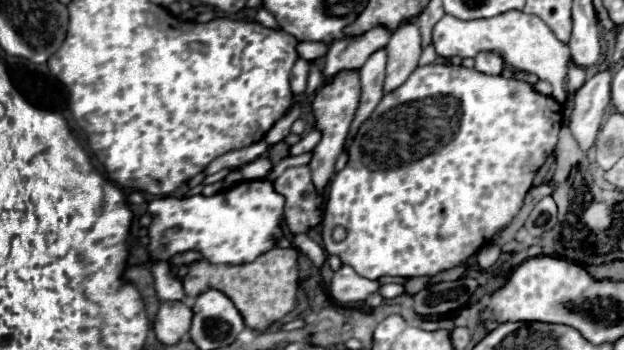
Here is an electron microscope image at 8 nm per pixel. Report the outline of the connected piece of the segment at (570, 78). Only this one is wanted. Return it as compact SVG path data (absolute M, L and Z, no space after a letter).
M572 60L568 63L568 74L567 74L567 85L568 92L570 92L570 96L568 98L572 98L574 96L574 92L584 84L584 80L586 80L586 76L584 76L584 70L579 66L576 66Z

